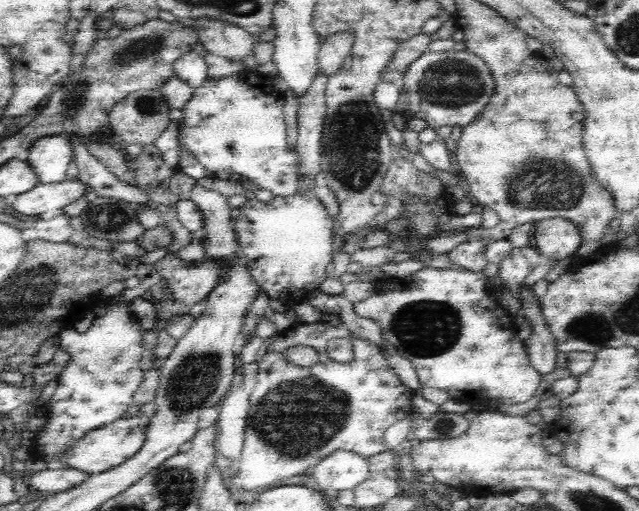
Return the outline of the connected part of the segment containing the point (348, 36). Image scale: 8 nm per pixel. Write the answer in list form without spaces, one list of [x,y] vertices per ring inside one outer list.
[[[336,33],[327,36],[320,44],[317,54],[317,67],[327,77],[342,68],[345,56],[351,54],[352,33]]]

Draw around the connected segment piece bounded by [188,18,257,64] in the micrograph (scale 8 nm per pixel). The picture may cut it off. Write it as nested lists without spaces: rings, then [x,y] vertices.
[[[190,19],[189,24],[199,28],[201,44],[208,52],[230,62],[242,63],[253,55],[256,38],[238,25],[202,19]]]

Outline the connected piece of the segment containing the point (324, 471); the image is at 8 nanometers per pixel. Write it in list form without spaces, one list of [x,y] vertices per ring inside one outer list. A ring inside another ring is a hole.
[[[336,451],[314,467],[314,478],[320,490],[328,492],[354,491],[369,478],[369,462],[355,452]]]

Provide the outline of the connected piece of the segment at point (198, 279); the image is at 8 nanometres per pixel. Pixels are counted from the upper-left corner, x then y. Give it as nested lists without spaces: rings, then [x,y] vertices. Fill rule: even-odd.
[[[167,254],[164,259],[155,263],[154,268],[161,275],[164,286],[158,287],[160,288],[159,290],[155,289],[156,295],[152,297],[152,303],[156,308],[157,314],[156,321],[148,331],[158,336],[157,334],[160,331],[167,330],[169,322],[174,320],[174,318],[190,314],[193,306],[200,304],[203,300],[207,300],[214,292],[214,288],[218,288],[218,284],[222,284],[222,280],[228,274],[227,268],[230,265],[227,262],[223,262],[223,260],[209,257],[203,257],[197,262],[191,261],[188,264],[177,254]]]

